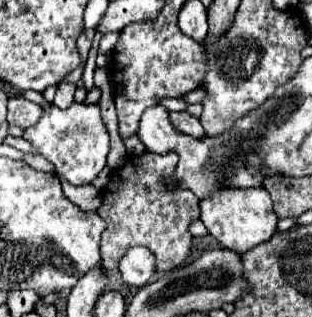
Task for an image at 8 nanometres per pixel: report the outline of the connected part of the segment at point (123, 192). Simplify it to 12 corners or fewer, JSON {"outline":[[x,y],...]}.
{"outline":[[173,152],[111,174],[97,214],[105,270],[133,246],[157,272],[189,258],[199,198],[167,186]]}

